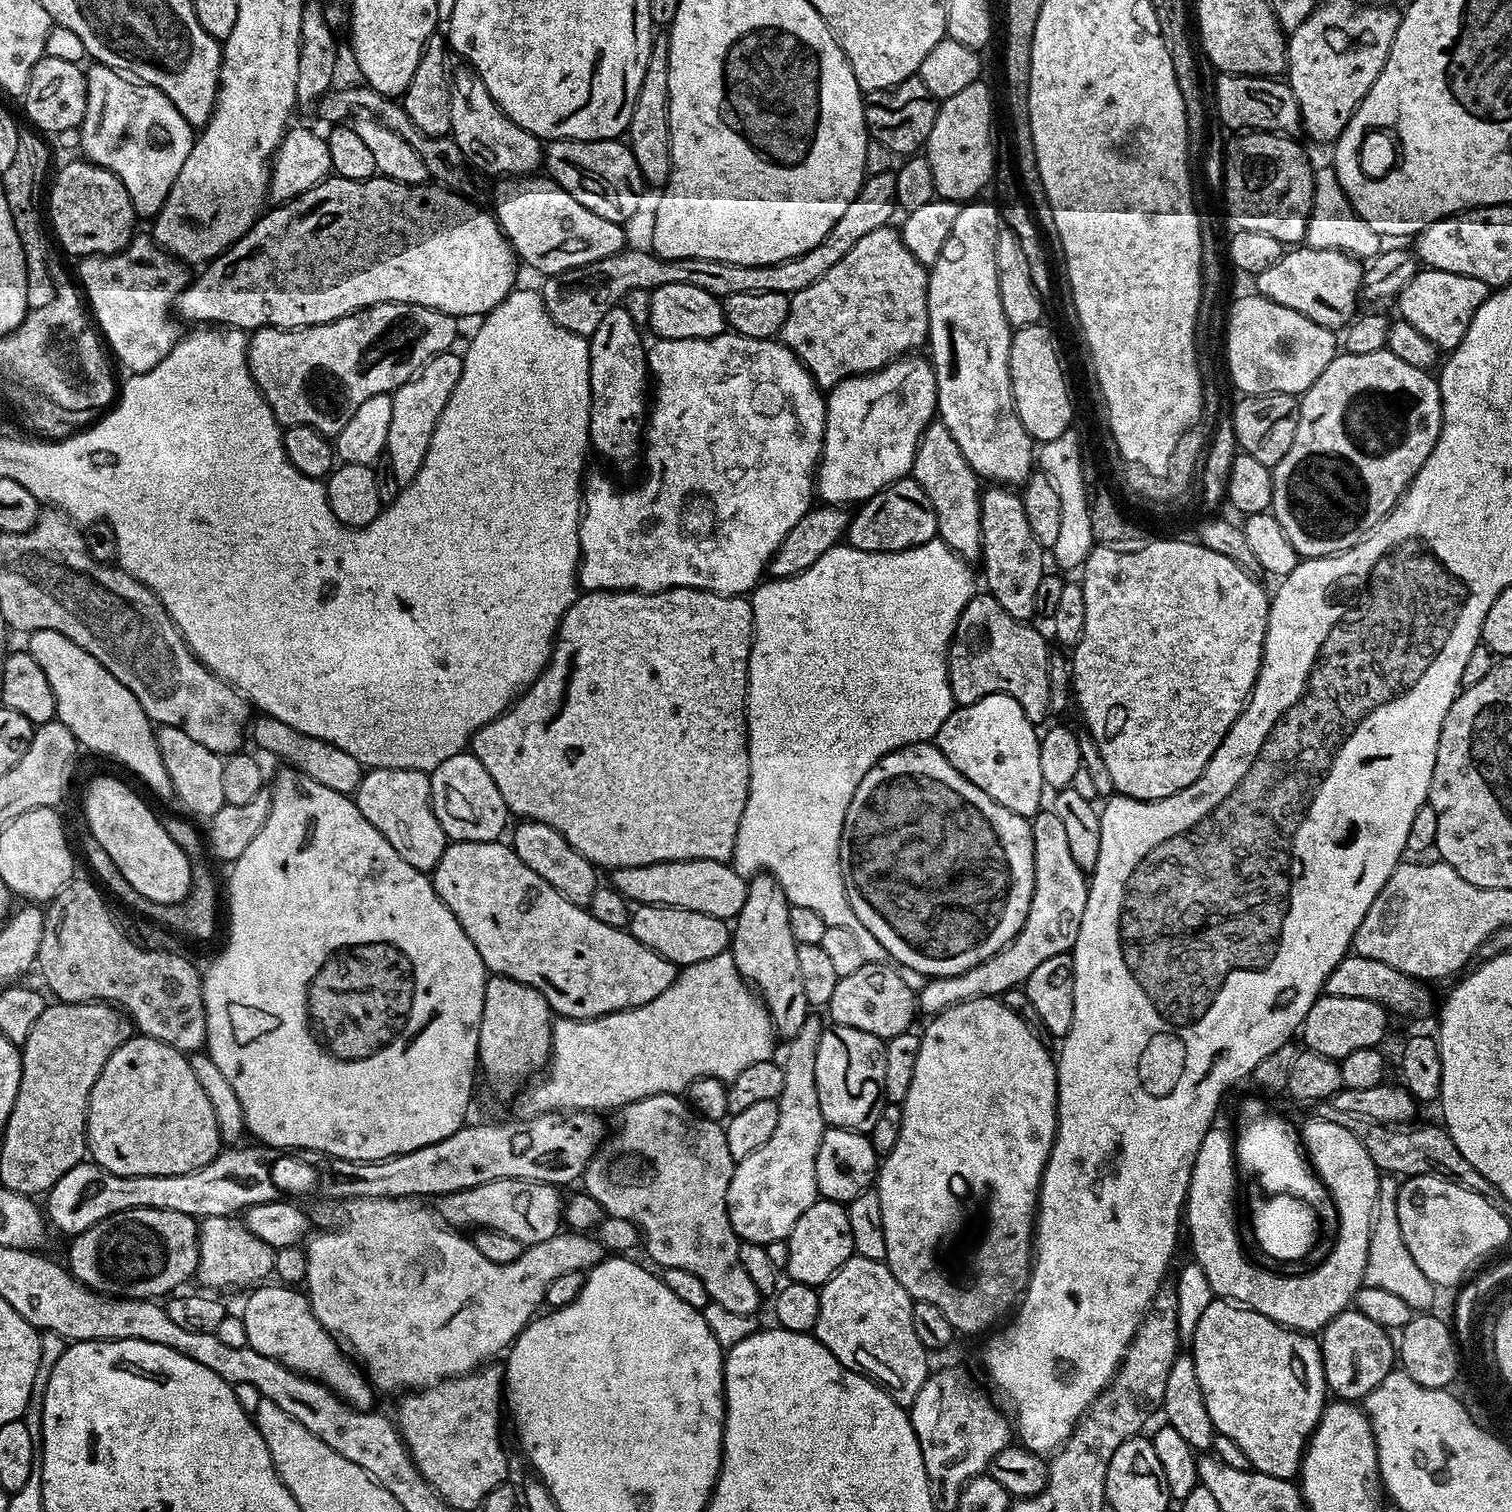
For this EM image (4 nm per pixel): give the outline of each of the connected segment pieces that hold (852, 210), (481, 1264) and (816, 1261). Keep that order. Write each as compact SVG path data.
M895 171L869 175L864 183L860 185L859 194L850 202L850 206L846 206L842 218L838 218L838 222L834 222L830 234L826 234L826 238L822 238L822 242L818 246L814 246L809 252L796 257L795 260L784 260L781 264L771 264L770 266L738 266L730 262L695 260L694 258L663 260L661 256L656 255L651 250L643 252L640 248L628 246L625 247L623 252L619 252L610 258L604 258L593 264L587 264L585 268L576 268L573 272L567 273L566 281L568 280L568 286L564 286L562 284L564 282L558 278L545 279L542 282L544 283L543 286L540 286L540 293L543 304L550 316L564 329L585 338L592 337L594 330L598 330L602 318L606 318L606 314L613 311L623 301L628 291L638 290L639 288L651 290L662 286L670 286L671 284L681 284L682 286L698 286L698 290L706 290L710 294L721 298L730 294L766 294L767 292L770 294L786 294L791 297L792 293L806 290L806 286L818 282L818 278L822 278L822 274L826 274L826 270L831 270L835 264L842 262L842 258L846 258L846 253L866 234L870 234L870 230L885 227L891 221L888 219L891 218L892 211L897 211L897 208Z
M416 1198L407 1200L341 1200L333 1203L332 1224L333 1228L328 1228L325 1232L309 1235L306 1240L306 1251L308 1253L308 1265L306 1266L306 1295L308 1304L312 1308L314 1318L322 1322L322 1326L333 1336L339 1338L347 1347L352 1347L351 1355L362 1365L362 1371L368 1378L368 1383L372 1385L377 1393L396 1392L401 1390L419 1390L427 1388L429 1384L436 1384L439 1380L453 1380L456 1376L464 1376L467 1372L474 1372L477 1368L495 1361L496 1355L503 1353L512 1347L516 1340L516 1335L529 1324L530 1321L541 1311L546 1290L550 1282L561 1277L562 1274L574 1274L575 1272L587 1273L605 1259L606 1249L592 1234L574 1232L571 1230L561 1230L554 1238L546 1238L546 1242L538 1242L525 1247L521 1256L514 1262L499 1264L490 1262L478 1250L478 1246L467 1235L461 1234L457 1229L448 1227L427 1203Z
M817 1198L810 1210L806 1210L806 1214L794 1222L794 1230L790 1230L787 1241L790 1246L787 1279L793 1284L823 1286L854 1254L847 1207L836 1200Z

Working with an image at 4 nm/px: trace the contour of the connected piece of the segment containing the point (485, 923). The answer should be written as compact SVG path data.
M457 840L449 843L447 850L444 851L438 862L438 866L432 869L430 879L440 896L440 901L454 914L454 918L462 926L466 938L470 938L470 942L474 942L474 950L478 950L485 969L497 976L517 980L526 986L534 986L534 990L538 990L544 995L546 1002L552 1007L552 1011L557 1017L566 1020L593 1020L611 1012L621 1012L627 1008L646 1006L646 1002L654 1002L654 998L658 998L658 994L662 994L662 990L666 990L676 981L677 965L671 964L666 958L662 958L662 954L642 946L642 942L638 942L638 938L634 938L631 932L623 928L605 926L604 923L598 922L598 918L590 915L587 908L580 908L562 894L558 894L558 890L554 890L554 886L550 886L550 882L546 882L546 878L538 878L538 874L534 874L534 870L530 870L530 866L526 866L526 862L522 862L522 858L518 858L516 851L507 843L494 840L490 842Z

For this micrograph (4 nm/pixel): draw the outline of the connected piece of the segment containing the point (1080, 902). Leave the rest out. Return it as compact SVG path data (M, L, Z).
M1041 810L1036 813L1031 821L1032 837L1034 838L1034 894L1030 902L1030 910L1026 914L1024 929L1010 941L1001 952L995 952L990 959L966 970L957 976L937 976L929 979L924 989L918 992L918 1008L925 1017L937 1016L939 1012L945 1012L950 1006L961 1004L974 998L983 996L999 997L1000 992L1008 992L1011 988L1018 989L1024 986L1033 974L1034 970L1046 959L1055 955L1071 953L1072 947L1076 945L1078 930L1082 926L1082 914L1086 910L1086 898L1088 897L1089 877L1074 862L1070 855L1070 846L1066 842L1066 830L1062 826L1062 818L1051 810Z

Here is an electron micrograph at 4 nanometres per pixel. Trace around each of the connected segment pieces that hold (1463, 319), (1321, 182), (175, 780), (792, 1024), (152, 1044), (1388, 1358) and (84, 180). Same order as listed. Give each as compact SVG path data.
M1425 267L1417 271L1410 282L1401 290L1399 319L1405 320L1418 334L1430 338L1441 353L1447 354L1457 348L1466 338L1466 330L1470 330L1470 322L1474 322L1474 314L1478 306L1490 294L1490 286L1486 282L1478 282L1478 278L1466 278L1466 274L1450 274L1446 270Z
M1317 167L1314 172L1316 188L1312 191L1312 214L1308 217L1307 247L1318 250L1338 250L1347 256L1357 258L1371 258L1382 250L1382 238L1366 222L1362 222L1360 215L1352 209L1352 203L1346 198L1342 186L1336 177L1335 167Z
M163 726L156 732L156 745L162 754L162 762L166 766L166 774L170 774L170 782L172 783L175 799L180 799L181 806L185 808L183 811L185 813L193 812L193 814L188 814L193 817L204 816L203 818L211 818L214 814L218 814L218 810L222 810L224 805L224 799L222 798L223 759L217 756L215 752L206 750L206 746L194 742L194 738L186 735L186 730L175 728L174 726Z
M767 874L751 877L746 902L730 928L730 951L740 973L768 1007L772 1025L780 1038L798 1034L802 1022L806 1022L810 1014L796 945L794 934L790 934L790 905L782 886Z
M133 1035L106 1062L102 1074L98 1074L98 1082L94 1082L94 1090L88 1099L88 1130L86 1133L86 1152L98 1166L110 1170L110 1174L137 1176L138 1174L190 1174L206 1162L210 1162L222 1151L222 1141L218 1130L218 1118L214 1118L214 1106L210 1106L210 1098L206 1098L206 1090L198 1083L198 1078L192 1069L192 1061L185 1053L176 1048L166 1046L166 1042L158 1042L149 1036Z
M1349 1306L1338 1313L1319 1333L1318 1343L1322 1354L1324 1377L1328 1391L1344 1402L1360 1402L1364 1397L1394 1371L1398 1360L1398 1348L1390 1337L1389 1329L1378 1326L1366 1318L1355 1306Z
M77 158L69 159L67 163L60 168L61 172L57 174L56 181L54 181L52 184L52 193L50 193L48 196L48 208L46 204L46 216L50 221L51 231L54 233L54 236L54 231L56 231L56 236L58 239L60 239L61 246L64 247L70 255L76 256L75 258L83 258L85 256L112 256L115 252L122 251L125 246L132 241L132 237L134 235L134 229L132 229L132 227L138 223L136 207L132 205L132 199L126 190L126 186L122 186L122 182L119 180L119 178L117 178L117 176L115 176L114 173L112 173L110 170L106 170L102 166L92 163L92 161L87 158L79 158L80 160L76 159Z

